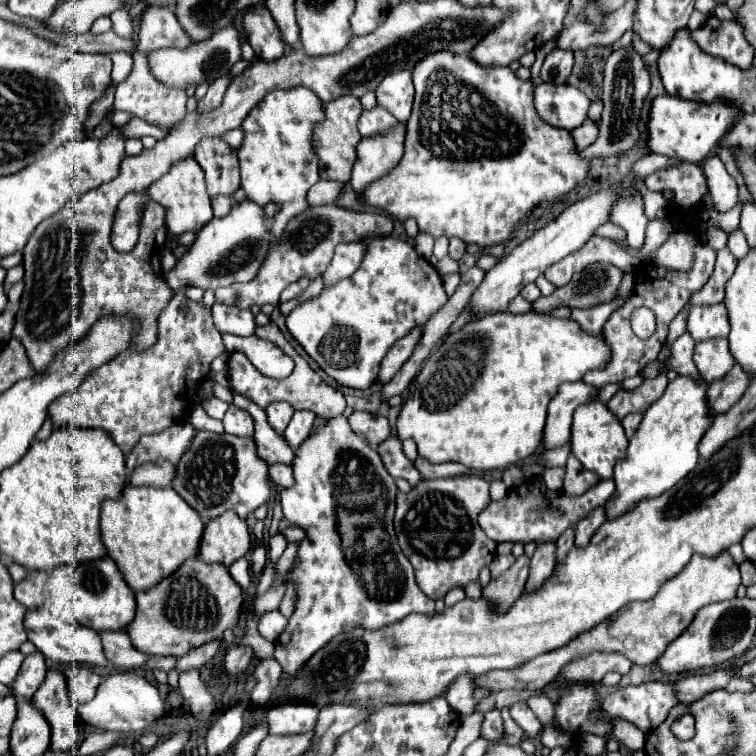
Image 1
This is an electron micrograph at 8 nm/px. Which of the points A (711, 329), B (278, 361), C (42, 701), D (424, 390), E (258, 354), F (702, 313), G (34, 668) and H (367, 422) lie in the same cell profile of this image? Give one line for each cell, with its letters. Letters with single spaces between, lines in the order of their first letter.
A F
B E
C
D
G
H

